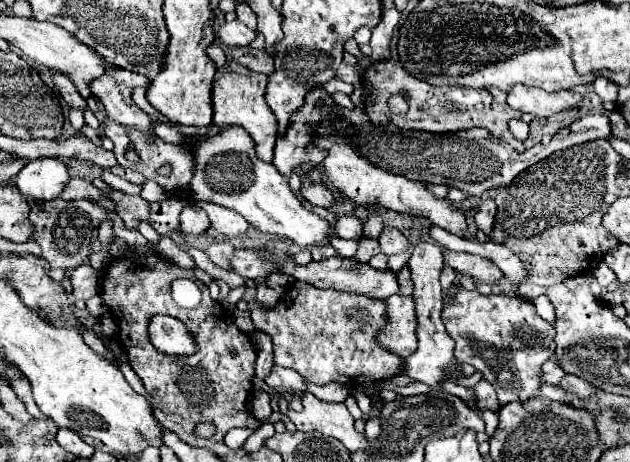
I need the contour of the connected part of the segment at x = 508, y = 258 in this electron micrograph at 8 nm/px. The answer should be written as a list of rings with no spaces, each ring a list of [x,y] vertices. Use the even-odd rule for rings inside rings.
[[[440,226],[430,228],[430,236],[440,242],[440,246],[450,248],[450,250],[460,250],[460,252],[470,252],[470,254],[480,254],[484,258],[490,258],[512,284],[522,284],[528,278],[528,270],[522,264],[522,260],[504,244],[494,244],[494,242],[478,242],[478,240],[468,240],[468,238],[456,238],[454,234],[448,234]]]

